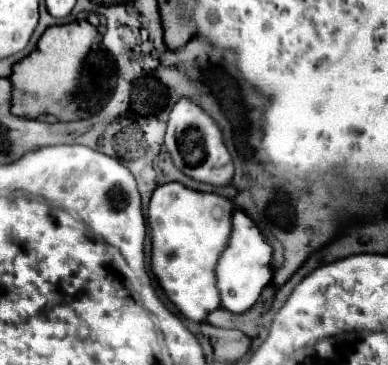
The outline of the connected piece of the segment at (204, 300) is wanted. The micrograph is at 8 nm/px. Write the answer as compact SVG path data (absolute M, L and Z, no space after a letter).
M180 182L162 184L152 194L148 206L148 224L152 236L150 266L166 296L186 318L194 322L204 322L206 316L220 306L216 264L228 244L232 214L232 200L210 192L190 190Z

